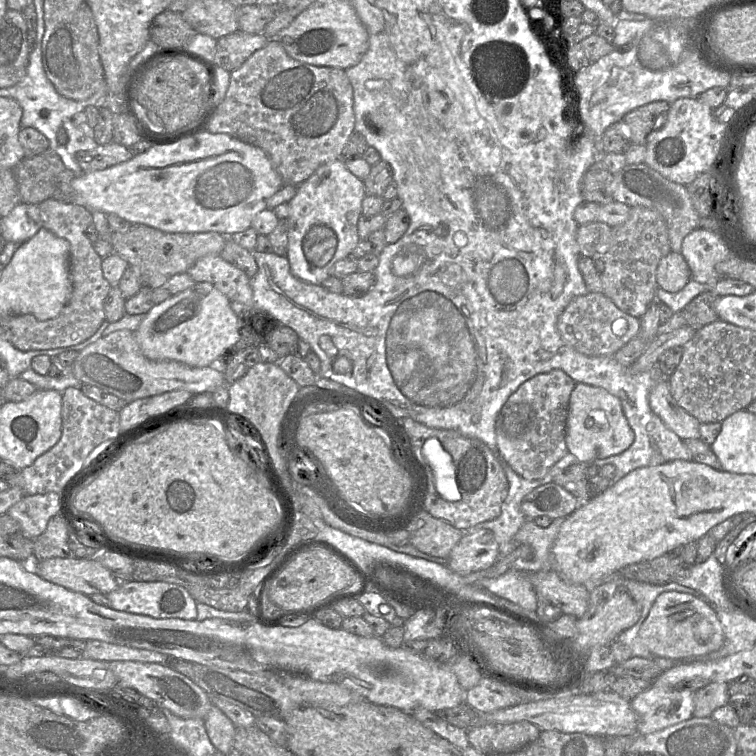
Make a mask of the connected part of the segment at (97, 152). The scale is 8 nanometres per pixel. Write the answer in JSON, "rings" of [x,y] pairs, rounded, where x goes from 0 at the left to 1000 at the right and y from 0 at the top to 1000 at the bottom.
{"rings":[[[152,188],[130,192],[123,198],[104,200],[99,205],[99,210],[110,229],[136,225],[169,213],[175,208],[171,196]]]}

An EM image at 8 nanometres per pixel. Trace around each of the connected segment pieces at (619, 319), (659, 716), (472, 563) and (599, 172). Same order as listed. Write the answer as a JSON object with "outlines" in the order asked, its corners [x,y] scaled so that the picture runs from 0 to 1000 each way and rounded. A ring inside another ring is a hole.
{"outlines":[[[[779,385],[759,393],[737,425],[738,439],[745,451],[776,471],[812,471],[833,450],[845,444],[847,421],[825,414],[798,388]]],[[[860,907],[833,927],[844,950],[843,971],[861,971],[917,948],[918,914],[906,907]]],[[[638,700],[612,708],[598,726],[590,747],[607,761],[619,761],[651,749],[660,738],[660,721],[653,705]]],[[[790,213],[775,226],[769,241],[769,255],[772,266],[794,271],[811,267],[810,238],[811,230],[799,221],[796,213]]]]}

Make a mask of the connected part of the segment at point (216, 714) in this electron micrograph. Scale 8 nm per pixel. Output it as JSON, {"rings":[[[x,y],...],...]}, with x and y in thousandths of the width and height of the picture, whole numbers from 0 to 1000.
{"rings":[[[282,933],[269,951],[278,980],[287,993],[303,999],[308,996],[312,962],[294,940]]]}

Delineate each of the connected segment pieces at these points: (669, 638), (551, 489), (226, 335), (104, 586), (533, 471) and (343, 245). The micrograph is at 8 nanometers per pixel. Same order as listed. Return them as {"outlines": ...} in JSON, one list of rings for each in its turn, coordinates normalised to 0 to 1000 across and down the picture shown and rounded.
{"outlines":[[[[877,783],[866,794],[844,836],[845,847],[869,869],[921,872],[951,860],[958,851],[955,827],[933,792],[905,783]]],[[[733,636],[704,648],[689,663],[696,689],[724,683],[730,688],[750,685],[767,671],[767,663]]],[[[275,373],[259,374],[255,380],[205,403],[183,435],[179,448],[189,470],[202,478],[233,478],[253,485],[280,485],[291,488],[294,468],[316,450],[315,419],[304,406],[306,398]]],[[[65,738],[42,747],[58,767],[115,788],[144,786],[157,775],[151,759],[127,739]]],[[[741,488],[712,495],[690,507],[661,542],[655,558],[656,594],[663,608],[690,632],[704,636],[720,631],[751,599],[749,557],[761,509]]],[[[451,209],[422,220],[417,228],[396,246],[390,259],[381,269],[381,327],[380,343],[386,362],[394,369],[417,377],[423,377],[438,365],[440,351],[458,341],[476,319],[472,295],[479,286],[479,266],[484,259],[479,237],[467,231]]]]}

